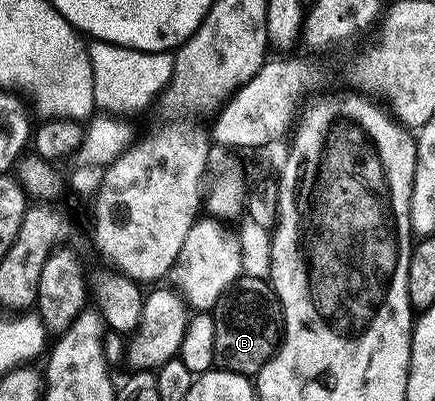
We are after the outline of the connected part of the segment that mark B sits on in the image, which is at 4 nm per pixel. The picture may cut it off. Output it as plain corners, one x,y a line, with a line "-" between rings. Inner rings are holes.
242,275
229,286
211,311
215,319
216,368
252,378
271,360
283,340
281,300
264,276

